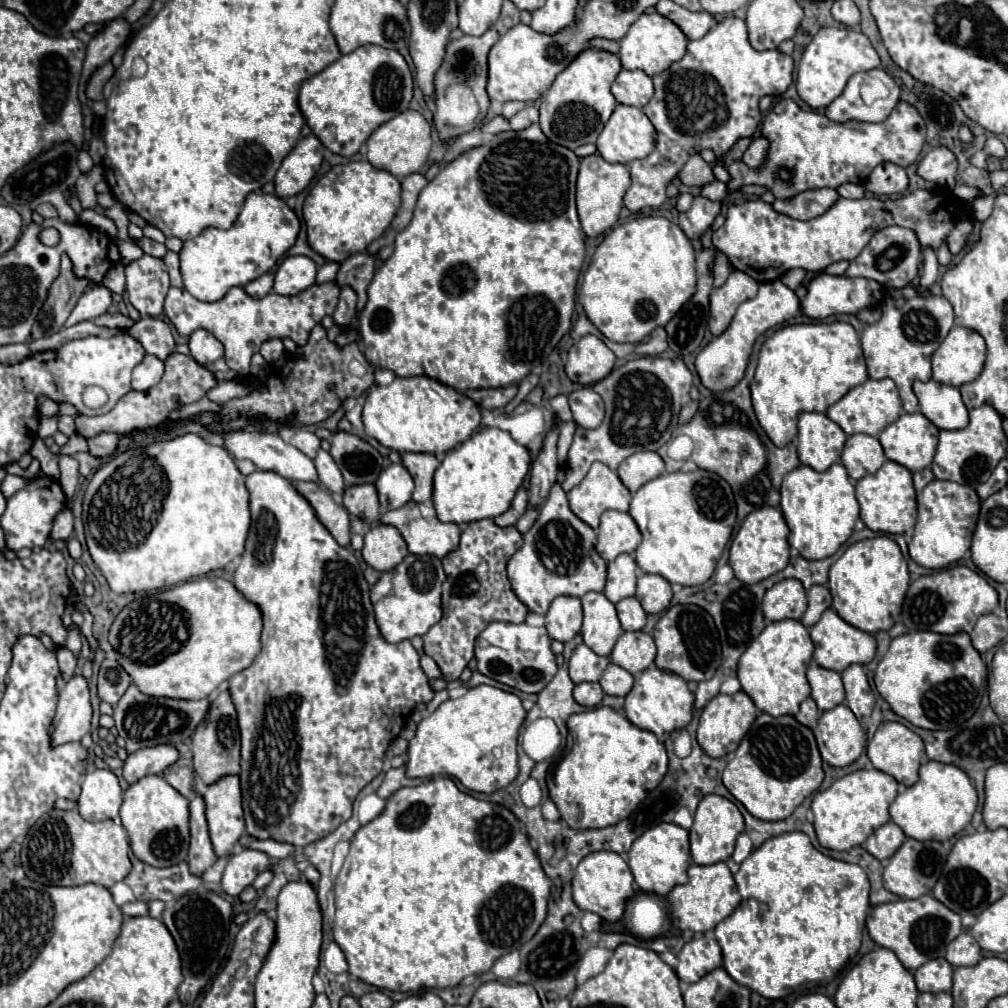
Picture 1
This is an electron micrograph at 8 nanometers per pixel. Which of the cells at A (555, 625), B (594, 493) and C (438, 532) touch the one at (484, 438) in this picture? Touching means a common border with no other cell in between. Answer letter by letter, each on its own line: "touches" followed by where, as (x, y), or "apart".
A: apart
B: apart
C: touches (440, 519)

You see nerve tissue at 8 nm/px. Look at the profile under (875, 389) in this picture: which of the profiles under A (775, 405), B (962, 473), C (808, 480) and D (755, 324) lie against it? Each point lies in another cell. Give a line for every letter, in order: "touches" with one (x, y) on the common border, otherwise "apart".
A: touches (846, 393)
B: apart
C: apart
D: apart

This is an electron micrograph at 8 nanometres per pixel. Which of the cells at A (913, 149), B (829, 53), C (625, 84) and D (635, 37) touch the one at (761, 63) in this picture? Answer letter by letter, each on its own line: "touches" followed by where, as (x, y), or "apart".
A: touches (733, 145)
B: touches (794, 72)
C: touches (652, 94)
D: touches (673, 61)

